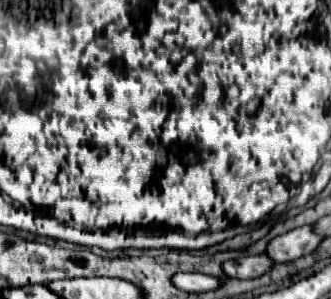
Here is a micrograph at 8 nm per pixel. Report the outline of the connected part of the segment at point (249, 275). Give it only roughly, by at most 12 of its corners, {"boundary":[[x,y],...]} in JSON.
{"boundary":[[266,255],[224,261],[222,271],[234,279],[256,279],[274,263]]}

